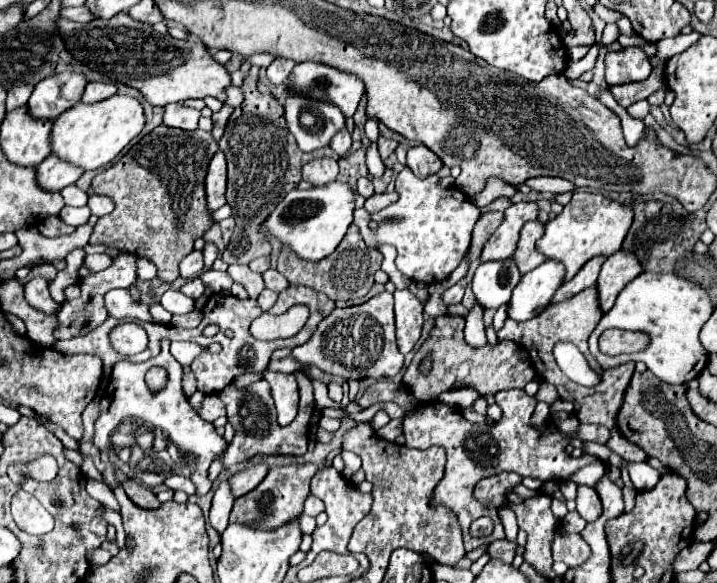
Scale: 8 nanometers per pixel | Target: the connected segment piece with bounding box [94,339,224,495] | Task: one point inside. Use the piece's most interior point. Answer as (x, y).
(127, 397)

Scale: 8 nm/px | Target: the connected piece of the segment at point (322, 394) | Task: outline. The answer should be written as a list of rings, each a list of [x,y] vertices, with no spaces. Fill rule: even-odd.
[[[312,380],[312,385],[314,388],[314,403],[315,403],[315,409],[321,409],[321,408],[335,408],[335,409],[341,409],[341,404],[334,403],[328,396],[328,388],[323,383],[320,383],[319,381]]]

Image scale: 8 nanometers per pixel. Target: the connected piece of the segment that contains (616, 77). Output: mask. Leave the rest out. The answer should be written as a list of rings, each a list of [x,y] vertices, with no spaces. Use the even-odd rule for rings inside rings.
[[[626,47],[626,51],[606,53],[606,83],[624,85],[632,81],[644,81],[652,71],[650,57],[640,47]]]

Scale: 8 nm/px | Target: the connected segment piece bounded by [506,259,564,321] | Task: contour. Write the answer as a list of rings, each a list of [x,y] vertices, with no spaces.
[[[550,259],[532,269],[530,273],[522,275],[510,301],[506,303],[508,317],[514,321],[528,321],[536,317],[550,303],[550,297],[554,295],[562,281],[564,281],[562,265]]]

